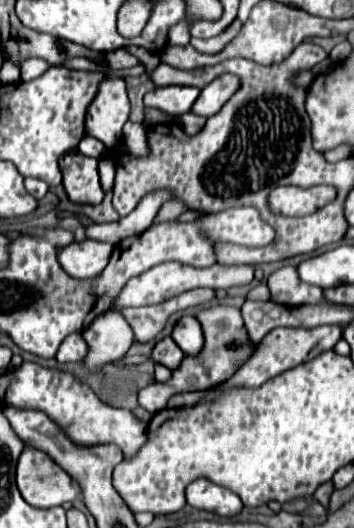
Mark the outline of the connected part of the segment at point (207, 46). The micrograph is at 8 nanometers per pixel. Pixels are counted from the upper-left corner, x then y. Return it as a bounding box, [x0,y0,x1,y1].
[190,19,240,53]

